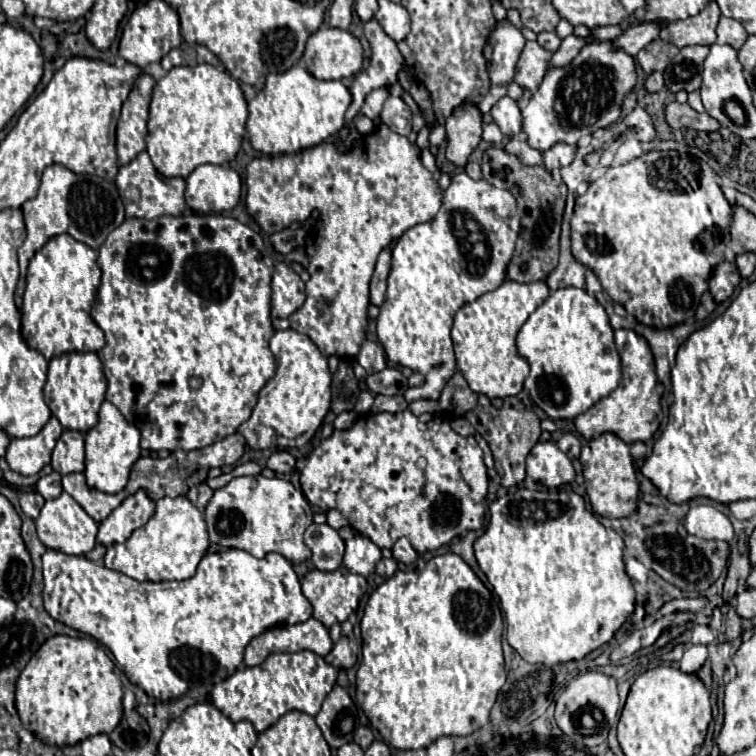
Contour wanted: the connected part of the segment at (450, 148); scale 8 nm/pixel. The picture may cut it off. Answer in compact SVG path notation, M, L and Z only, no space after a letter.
M463 103L459 105L445 121L447 131L447 151L445 157L457 167L463 167L471 155L471 151L481 141L481 113L475 105Z

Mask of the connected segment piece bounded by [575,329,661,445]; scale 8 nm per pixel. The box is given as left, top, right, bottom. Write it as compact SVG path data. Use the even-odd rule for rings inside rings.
M629 329L615 331L615 345L621 357L623 381L615 391L611 391L607 397L603 397L599 403L595 403L585 413L581 413L575 419L575 429L585 439L597 439L597 435L607 431L607 433L617 435L621 441L629 445L635 441L649 441L661 425L659 421L661 405L659 405L659 395L655 391L657 375L655 375L655 363L653 363L651 349L641 335Z

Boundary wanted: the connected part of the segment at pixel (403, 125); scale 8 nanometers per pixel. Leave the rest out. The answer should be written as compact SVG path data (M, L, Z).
M387 97L381 111L381 121L403 136L408 136L412 131L411 111L401 97Z

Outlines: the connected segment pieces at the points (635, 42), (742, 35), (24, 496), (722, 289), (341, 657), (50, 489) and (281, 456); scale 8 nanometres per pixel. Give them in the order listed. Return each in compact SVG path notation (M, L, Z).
M647 21L647 23L631 23L629 29L625 29L625 33L621 37L617 37L613 43L615 47L621 47L623 51L627 51L629 55L637 55L647 43L651 43L653 39L659 37L663 23L657 21Z
M721 17L719 25L717 25L717 43L727 43L735 49L739 49L747 39L747 31L743 29L743 25L735 19L729 17Z
M29 491L29 493L21 493L21 499L19 499L19 505L23 509L23 513L31 519L35 519L43 507L45 499L39 495L37 491Z
M723 261L715 267L711 279L709 279L709 293L713 295L715 303L723 303L733 295L733 289L739 285L741 277L731 261Z
M342 636L331 649L331 653L325 657L325 661L337 669L349 669L357 663L357 655L360 650L358 643L346 636Z
M49 473L49 475L45 475L45 477L41 477L39 481L37 481L37 491L45 497L45 499L55 499L55 497L59 497L61 495L61 475L59 473Z
M277 451L267 459L267 467L275 473L291 473L295 467L295 459L287 451Z

